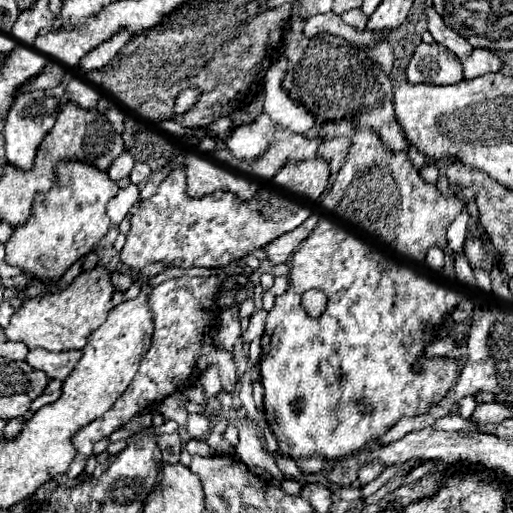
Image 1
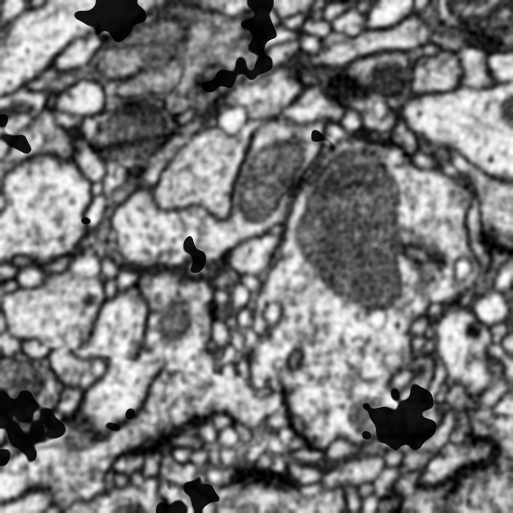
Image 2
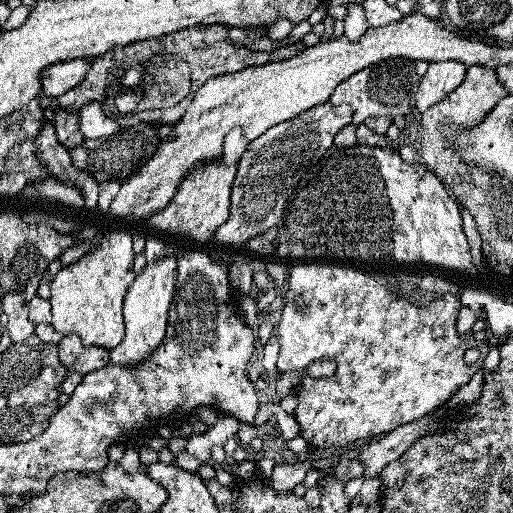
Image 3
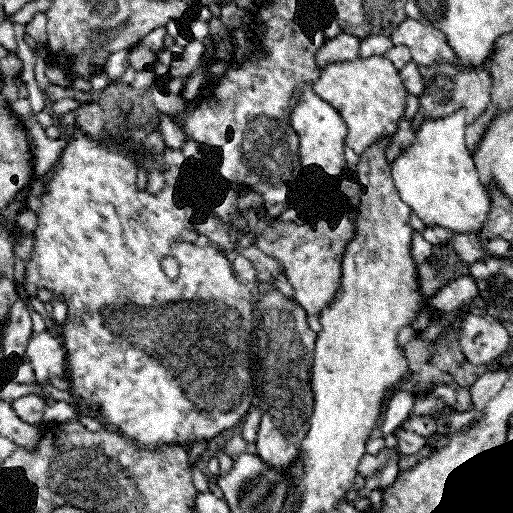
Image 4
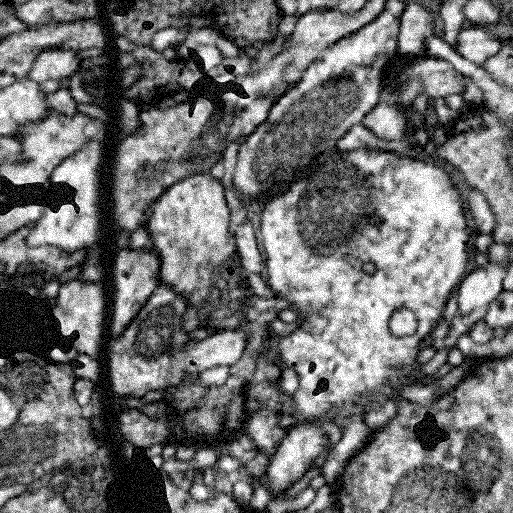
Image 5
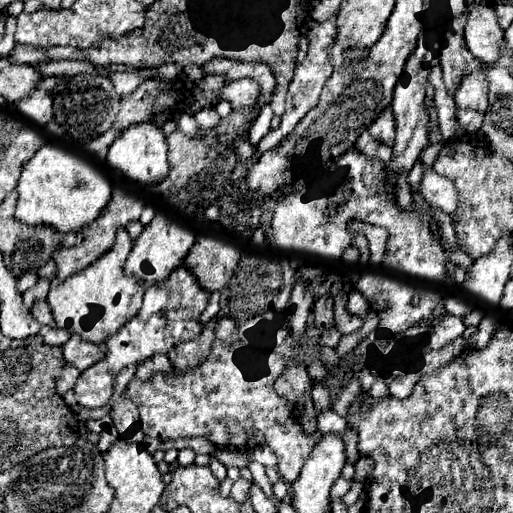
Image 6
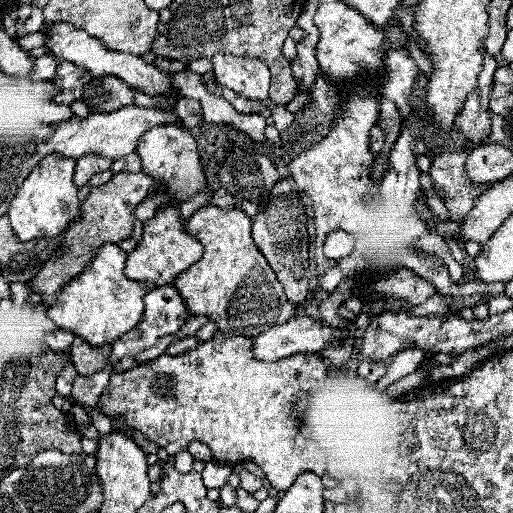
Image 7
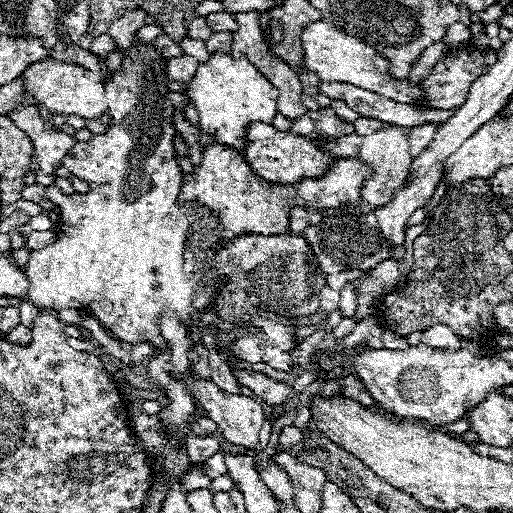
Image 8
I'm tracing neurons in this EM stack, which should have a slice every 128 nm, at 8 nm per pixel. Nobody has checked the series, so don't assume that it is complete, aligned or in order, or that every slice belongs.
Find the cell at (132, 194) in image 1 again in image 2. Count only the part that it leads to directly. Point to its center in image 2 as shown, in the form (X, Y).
(95, 213)

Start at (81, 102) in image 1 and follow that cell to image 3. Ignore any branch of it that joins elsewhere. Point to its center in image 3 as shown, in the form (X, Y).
(94, 122)

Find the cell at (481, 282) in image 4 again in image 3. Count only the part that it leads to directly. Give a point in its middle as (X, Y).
(67, 125)

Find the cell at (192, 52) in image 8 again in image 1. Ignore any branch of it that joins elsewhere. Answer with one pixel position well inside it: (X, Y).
(12, 351)

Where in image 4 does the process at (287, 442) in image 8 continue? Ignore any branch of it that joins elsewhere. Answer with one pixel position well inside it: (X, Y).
(147, 490)

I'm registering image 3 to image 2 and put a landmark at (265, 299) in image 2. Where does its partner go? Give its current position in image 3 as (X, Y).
(294, 291)

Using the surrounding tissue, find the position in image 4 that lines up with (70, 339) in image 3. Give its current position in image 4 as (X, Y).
(360, 53)

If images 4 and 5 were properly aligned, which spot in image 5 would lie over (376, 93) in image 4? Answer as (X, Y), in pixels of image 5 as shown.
(78, 313)

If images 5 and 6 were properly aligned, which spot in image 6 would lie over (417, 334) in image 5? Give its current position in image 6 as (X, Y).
(438, 305)

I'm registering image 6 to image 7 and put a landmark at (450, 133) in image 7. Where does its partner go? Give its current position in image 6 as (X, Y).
(440, 140)

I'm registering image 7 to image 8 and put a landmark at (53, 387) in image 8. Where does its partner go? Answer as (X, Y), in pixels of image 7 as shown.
(397, 450)

